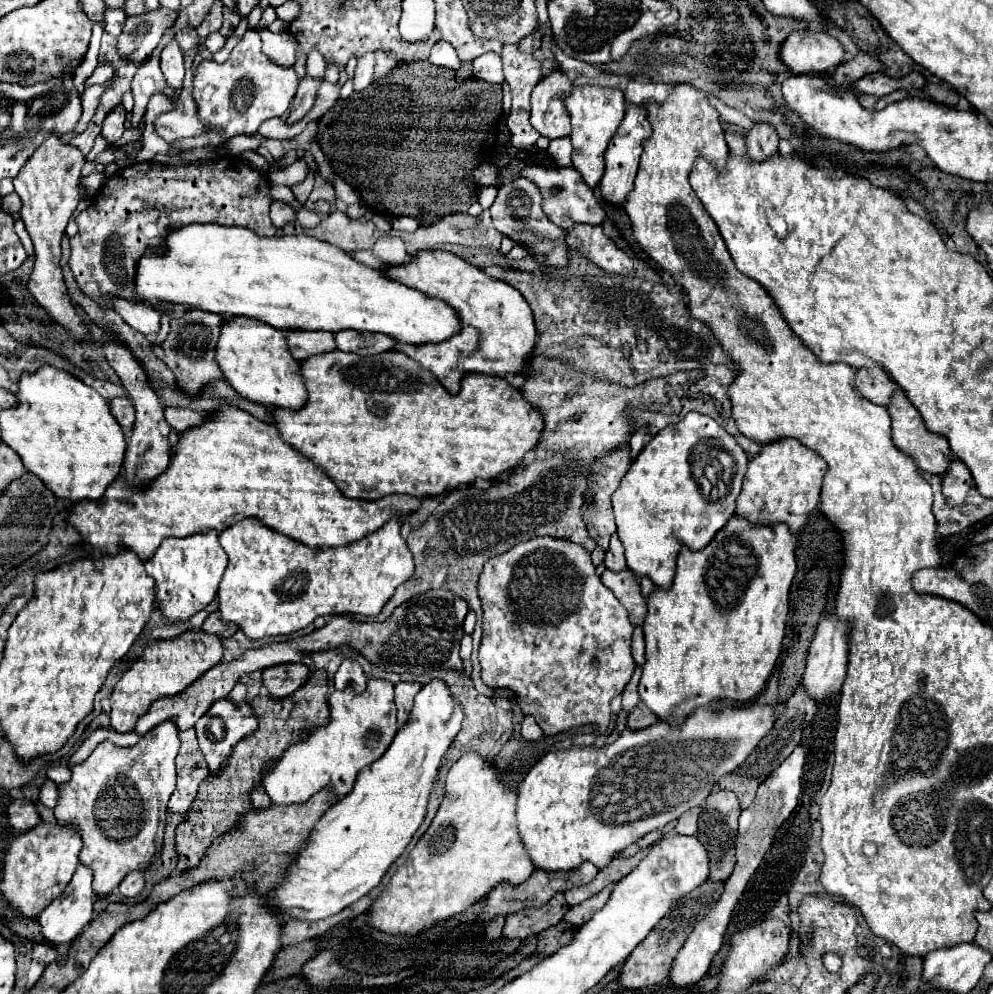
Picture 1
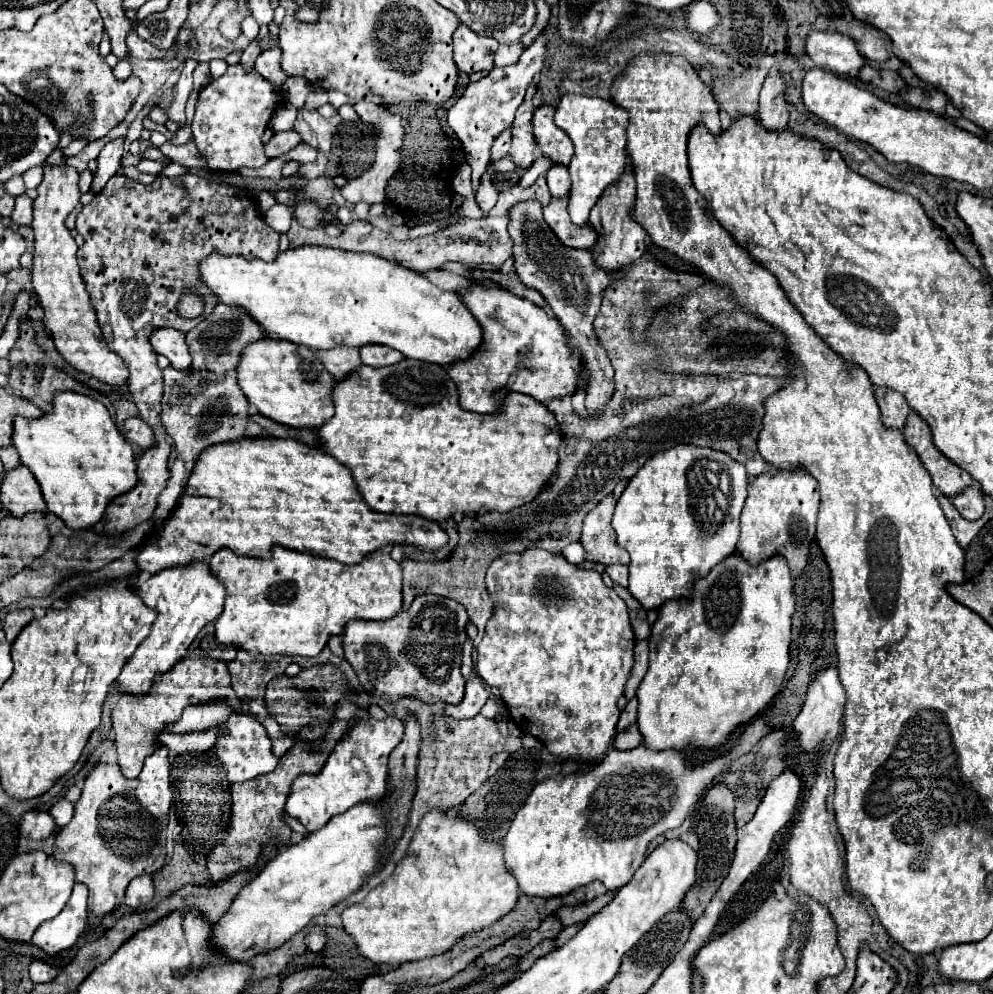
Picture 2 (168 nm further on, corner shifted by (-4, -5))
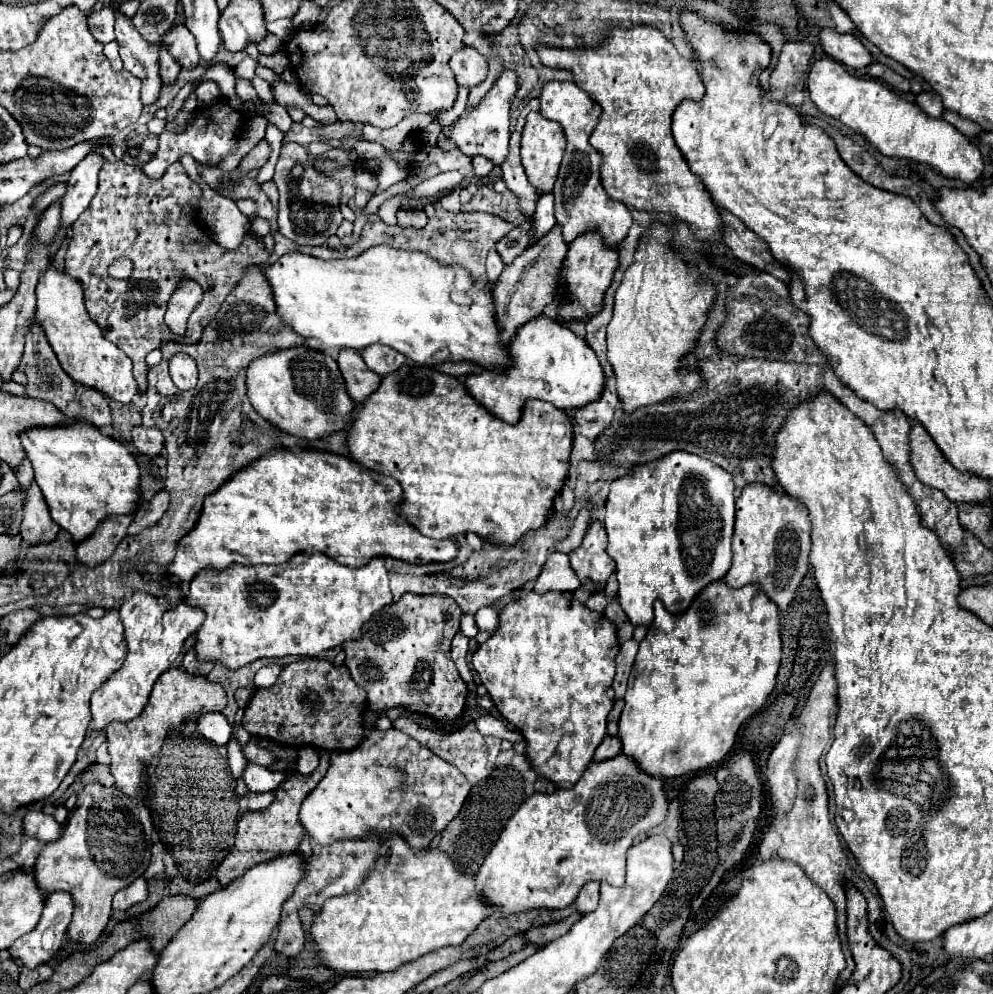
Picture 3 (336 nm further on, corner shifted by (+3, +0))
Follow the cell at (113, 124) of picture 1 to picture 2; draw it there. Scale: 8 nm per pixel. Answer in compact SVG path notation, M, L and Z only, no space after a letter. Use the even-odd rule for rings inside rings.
M122 138L114 140L114 142L108 142L108 144L102 148L100 156L96 158L98 168L96 168L94 178L92 178L92 184L90 184L90 190L92 190L94 194L98 194L98 192L106 186L108 178L114 176L114 174L120 170L120 160L122 160L122 156L124 156L124 140L122 140Z

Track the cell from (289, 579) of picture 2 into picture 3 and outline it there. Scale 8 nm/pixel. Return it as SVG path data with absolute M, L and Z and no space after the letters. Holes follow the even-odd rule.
M319 551L295 553L283 565L229 565L229 569L201 569L191 581L189 603L205 609L205 621L197 631L195 651L201 661L219 661L229 669L239 669L263 657L317 657L321 651L333 649L343 641L355 639L361 633L361 625L385 605L393 603L389 589L389 571L383 557L373 557L359 569L349 569L329 559Z

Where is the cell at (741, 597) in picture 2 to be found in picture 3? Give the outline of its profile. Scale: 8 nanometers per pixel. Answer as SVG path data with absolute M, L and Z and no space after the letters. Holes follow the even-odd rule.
M725 579L719 581L711 581L689 605L689 609L685 613L669 613L665 609L665 605L661 601L655 601L655 619L649 625L649 631L645 635L645 639L639 645L639 653L633 665L633 673L629 677L629 685L627 685L627 693L625 693L625 709L621 713L619 719L619 737L623 743L623 753L633 757L637 763L643 765L643 771L647 771L649 775L657 775L657 777L677 777L677 775L685 775L689 771L699 771L705 769L713 763L719 763L733 747L737 731L741 727L741 723L751 717L757 709L763 707L763 703L767 701L767 697L771 695L771 691L775 689L775 677L779 671L779 663L781 663L781 625L779 625L779 607L775 601L771 601L765 591L761 589L761 585L757 583L749 583L745 587L731 587L725 583Z

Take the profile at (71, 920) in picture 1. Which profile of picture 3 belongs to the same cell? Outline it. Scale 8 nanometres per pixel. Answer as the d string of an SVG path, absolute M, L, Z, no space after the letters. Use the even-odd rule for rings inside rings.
M55 891L47 895L45 909L41 913L41 921L37 927L27 933L25 937L19 937L9 953L15 959L21 959L25 967L33 969L41 963L47 963L61 947L67 935L67 927L71 923L73 915L73 897L65 891Z

